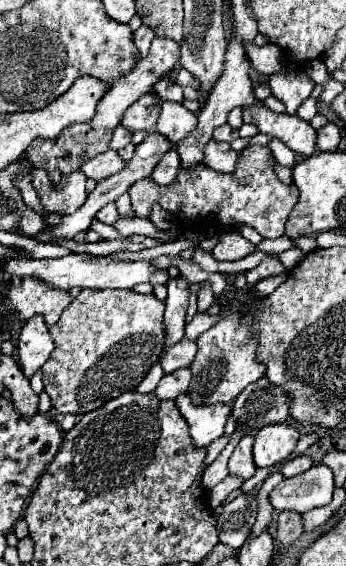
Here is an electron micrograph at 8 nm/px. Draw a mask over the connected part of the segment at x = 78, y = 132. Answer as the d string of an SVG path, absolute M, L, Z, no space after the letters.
M155 38L151 44L151 50L145 58L139 60L137 68L131 70L129 74L125 74L119 82L115 82L105 96L99 100L95 116L91 122L85 124L71 124L67 126L59 138L55 140L45 140L45 138L35 138L35 142L29 144L29 150L25 150L25 158L29 162L33 162L33 166L45 166L49 180L53 182L53 186L61 186L61 182L65 182L65 178L79 170L87 158L95 158L97 154L109 150L109 138L113 136L113 130L121 124L121 118L125 114L125 110L143 94L153 90L153 84L167 76L177 64L179 64L179 42L173 42L171 38Z

